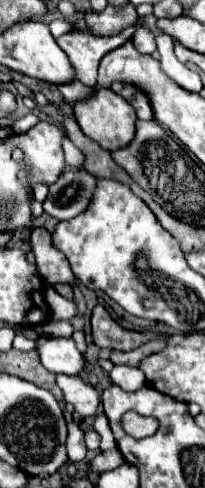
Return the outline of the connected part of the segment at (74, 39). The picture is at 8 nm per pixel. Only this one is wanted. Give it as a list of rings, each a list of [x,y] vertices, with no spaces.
[[[126,27],[124,33],[102,39],[84,31],[70,31],[58,37],[56,41],[62,47],[62,51],[70,57],[70,63],[74,63],[76,79],[88,87],[94,87],[100,57],[112,51],[112,47],[120,47],[126,39],[132,37],[132,33],[134,33],[134,27]]]

